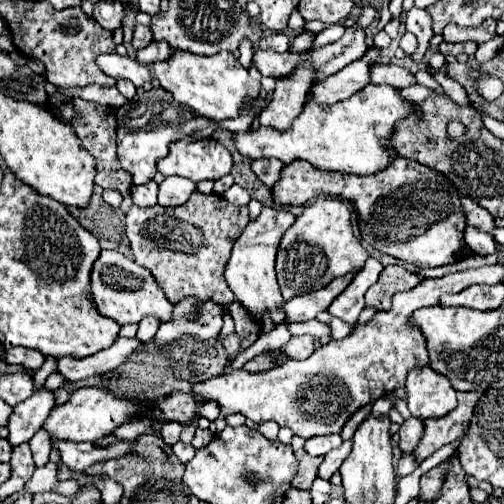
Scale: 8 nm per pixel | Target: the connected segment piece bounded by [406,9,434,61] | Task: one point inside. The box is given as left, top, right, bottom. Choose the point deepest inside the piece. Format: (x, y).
(418, 21)

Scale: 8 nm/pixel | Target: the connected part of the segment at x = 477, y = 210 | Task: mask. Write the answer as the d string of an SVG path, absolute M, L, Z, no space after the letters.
M462 197L462 205L464 205L464 213L466 213L466 219L468 219L470 227L476 227L476 229L486 231L490 235L494 233L494 229L496 229L494 217L488 211L484 211L484 207L480 207L478 203L474 203L468 197Z

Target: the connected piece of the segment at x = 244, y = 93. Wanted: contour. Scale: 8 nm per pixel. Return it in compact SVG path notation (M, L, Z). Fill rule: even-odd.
M174 51L168 61L154 63L154 75L178 103L192 107L212 121L224 121L232 119L232 115L240 115L242 105L248 99L256 99L260 93L260 85L254 83L254 79L248 75L248 69L244 69L232 53L200 57L188 51Z

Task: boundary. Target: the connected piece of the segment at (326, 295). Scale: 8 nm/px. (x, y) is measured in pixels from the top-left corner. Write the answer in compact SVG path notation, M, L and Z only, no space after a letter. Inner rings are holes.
M348 273L344 277L336 277L330 281L330 285L312 291L312 293L304 293L298 295L290 301L284 301L280 305L280 311L284 311L286 321L290 323L306 323L310 319L316 319L316 315L320 311L326 311L330 307L330 303L350 285L354 273Z

